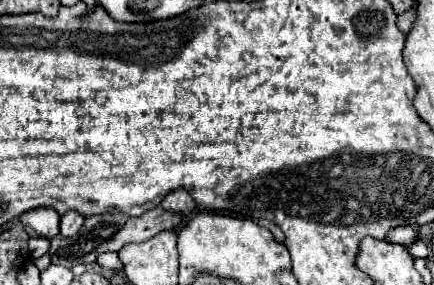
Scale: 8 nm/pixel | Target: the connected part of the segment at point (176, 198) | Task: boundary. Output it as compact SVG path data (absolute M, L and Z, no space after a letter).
M180 187L180 189L174 189L172 193L168 193L168 197L164 197L162 207L176 209L176 213L180 213L182 217L188 219L192 215L192 211L196 209L196 203L192 201L192 195L184 187Z

